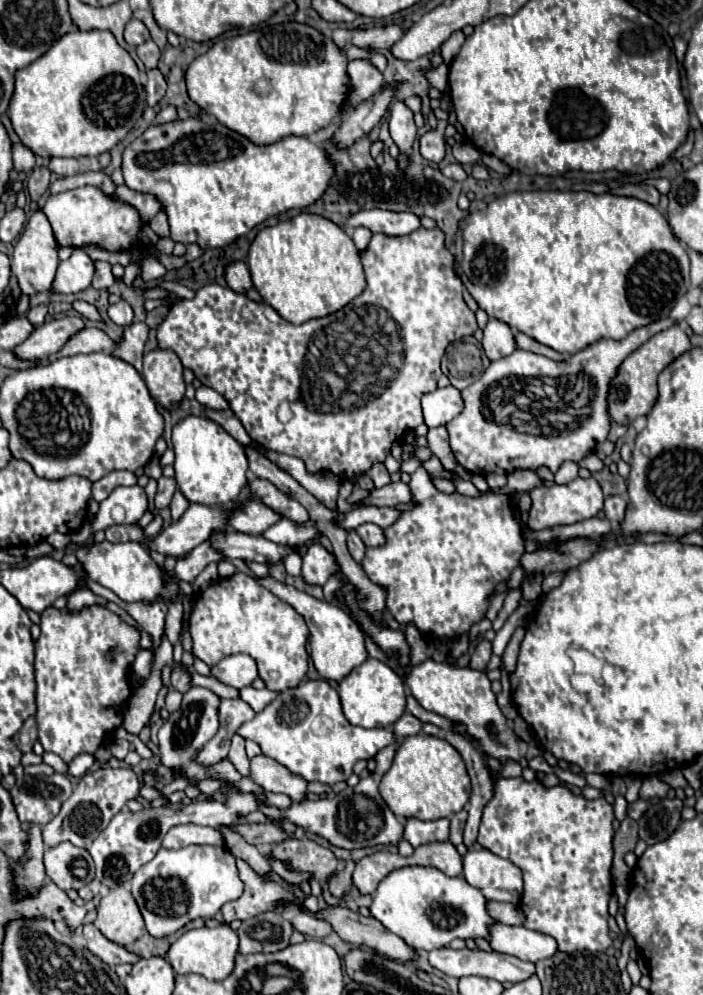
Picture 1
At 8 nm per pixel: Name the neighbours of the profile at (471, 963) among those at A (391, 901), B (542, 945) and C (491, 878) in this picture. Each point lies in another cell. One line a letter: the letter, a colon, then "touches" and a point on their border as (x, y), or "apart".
A: touches (438, 948)
B: touches (513, 956)
C: apart

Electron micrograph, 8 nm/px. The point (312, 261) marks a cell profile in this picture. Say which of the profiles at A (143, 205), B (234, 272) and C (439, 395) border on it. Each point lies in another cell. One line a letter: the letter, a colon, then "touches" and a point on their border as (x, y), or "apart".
A: apart
B: touches (249, 273)
C: apart

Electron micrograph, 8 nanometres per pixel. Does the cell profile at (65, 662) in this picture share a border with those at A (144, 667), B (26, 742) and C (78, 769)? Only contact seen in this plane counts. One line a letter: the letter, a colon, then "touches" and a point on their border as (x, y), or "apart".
A: touches (132, 664)
B: touches (36, 727)
C: touches (80, 754)

